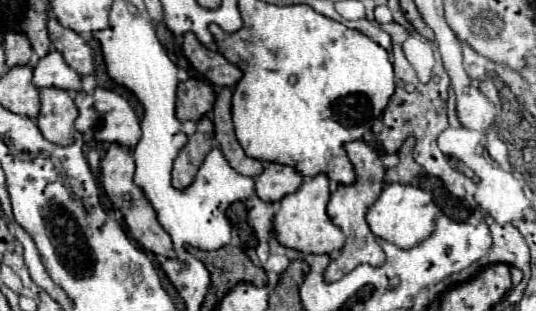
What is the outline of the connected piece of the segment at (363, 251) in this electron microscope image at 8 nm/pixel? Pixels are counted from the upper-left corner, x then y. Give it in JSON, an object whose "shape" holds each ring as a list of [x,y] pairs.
{"shape":[[[364,141],[346,143],[344,149],[348,153],[350,163],[354,165],[356,181],[352,185],[338,185],[332,191],[330,201],[328,201],[328,215],[330,215],[332,223],[336,227],[340,227],[342,233],[346,235],[346,243],[344,243],[340,255],[336,259],[332,259],[330,265],[326,267],[326,271],[324,271],[324,281],[326,283],[342,279],[346,273],[350,273],[354,267],[358,267],[362,263],[368,263],[372,267],[380,267],[384,263],[384,253],[382,253],[376,237],[372,235],[372,231],[370,231],[370,227],[368,227],[368,223],[364,219],[366,209],[378,199],[378,195],[384,189],[384,167],[382,167],[380,153],[374,147],[370,147],[368,143],[364,143]]]}

